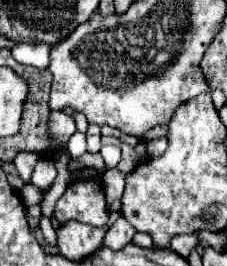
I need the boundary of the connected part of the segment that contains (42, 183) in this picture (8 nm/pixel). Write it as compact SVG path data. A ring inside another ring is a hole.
M40 159L40 163L36 163L34 173L32 173L32 185L40 187L40 189L50 189L56 177L56 169L54 163L50 159Z

